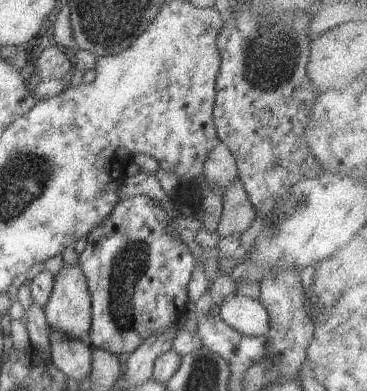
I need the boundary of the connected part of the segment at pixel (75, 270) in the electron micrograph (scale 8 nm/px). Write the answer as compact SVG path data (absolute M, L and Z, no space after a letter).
M64 265L53 276L54 284L48 302L43 306L52 329L73 339L80 339L91 327L91 296L87 280L76 265Z

